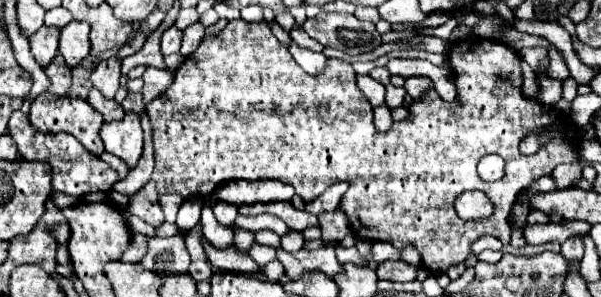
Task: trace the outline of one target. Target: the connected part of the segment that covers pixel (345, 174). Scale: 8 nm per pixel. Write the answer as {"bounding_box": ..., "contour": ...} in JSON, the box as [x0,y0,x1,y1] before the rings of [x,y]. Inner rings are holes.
{"bounding_box":[129,19,585,273],"contour":[[[233,19],[221,35],[203,39],[199,49],[175,71],[173,85],[147,105],[153,125],[155,169],[151,181],[129,197],[129,211],[145,223],[159,227],[163,223],[159,197],[165,193],[177,193],[185,199],[209,197],[221,183],[233,179],[279,179],[293,185],[295,193],[309,203],[331,183],[347,181],[351,187],[341,201],[341,209],[349,217],[351,229],[361,239],[387,241],[395,249],[409,243],[415,245],[423,257],[425,269],[431,273],[447,271],[451,265],[463,263],[471,253],[473,241],[481,235],[493,235],[507,245],[511,237],[509,215],[517,197],[527,191],[535,179],[551,175],[559,163],[577,161],[585,165],[579,155],[581,131],[565,113],[557,117],[555,107],[529,101],[523,95],[521,57],[501,41],[469,35],[465,41],[451,45],[449,67],[457,87],[455,103],[445,103],[435,89],[429,89],[419,101],[411,103],[407,119],[393,123],[391,131],[381,133],[375,131],[371,103],[361,95],[351,63],[327,59],[323,73],[309,75],[295,63],[287,47],[275,39],[267,21],[249,23],[245,19]],[[541,133],[551,135],[549,143],[537,153],[523,157],[519,153],[519,143],[529,135]],[[489,153],[499,153],[505,159],[505,175],[495,183],[485,183],[477,175],[479,159]],[[467,189],[479,189],[491,199],[493,213],[489,217],[477,221],[463,221],[457,217],[453,201]]]}

